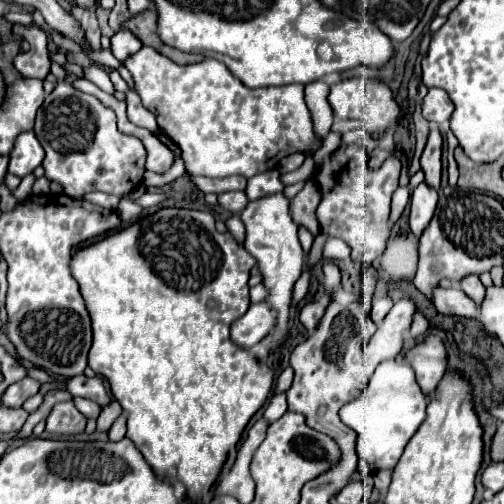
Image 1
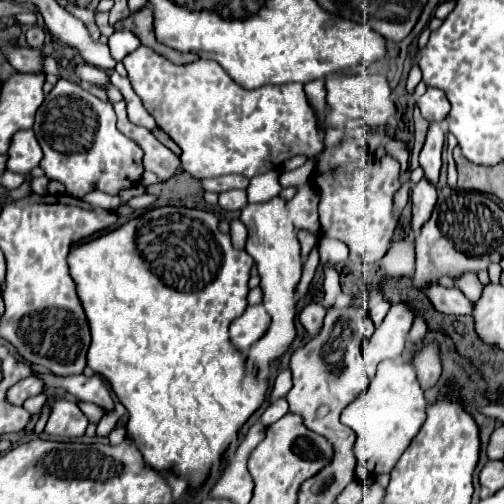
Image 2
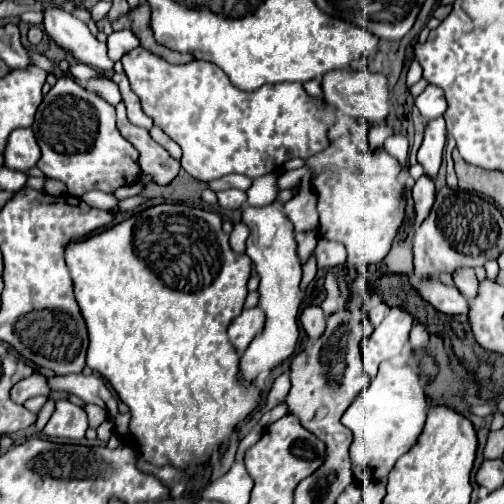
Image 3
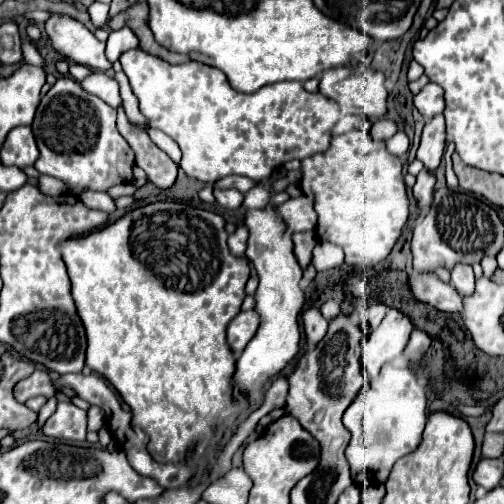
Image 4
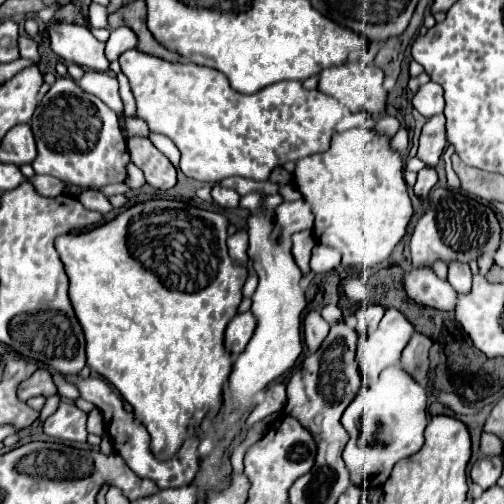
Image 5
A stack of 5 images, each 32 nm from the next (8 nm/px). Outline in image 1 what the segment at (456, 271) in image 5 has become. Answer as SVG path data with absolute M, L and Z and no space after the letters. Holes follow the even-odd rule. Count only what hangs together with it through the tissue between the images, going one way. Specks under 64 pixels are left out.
M468 276L462 280L462 290L476 302L482 302L485 297L485 286L481 283L479 276Z

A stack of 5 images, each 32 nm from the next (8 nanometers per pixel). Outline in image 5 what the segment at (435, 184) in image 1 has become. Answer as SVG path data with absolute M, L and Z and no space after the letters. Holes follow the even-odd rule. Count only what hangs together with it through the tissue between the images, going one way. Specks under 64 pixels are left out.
M444 114L432 116L420 134L420 148L418 148L418 158L430 166L436 168L440 162L440 156L446 148L446 130L444 130Z

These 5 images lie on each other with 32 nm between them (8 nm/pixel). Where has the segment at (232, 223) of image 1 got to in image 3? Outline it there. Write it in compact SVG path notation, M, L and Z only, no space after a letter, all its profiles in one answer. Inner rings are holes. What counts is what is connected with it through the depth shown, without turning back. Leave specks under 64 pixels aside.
M234 224L234 230L232 230L232 234L230 234L230 246L232 246L236 252L244 252L246 238L248 238L248 228L246 228L246 224Z

